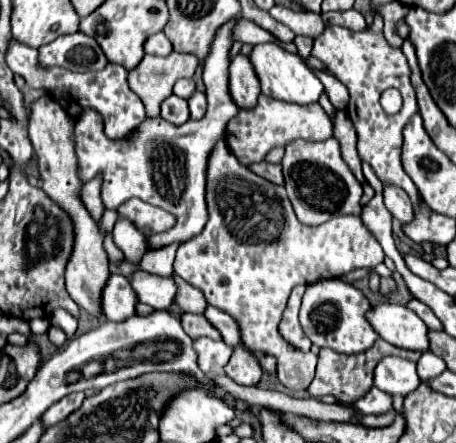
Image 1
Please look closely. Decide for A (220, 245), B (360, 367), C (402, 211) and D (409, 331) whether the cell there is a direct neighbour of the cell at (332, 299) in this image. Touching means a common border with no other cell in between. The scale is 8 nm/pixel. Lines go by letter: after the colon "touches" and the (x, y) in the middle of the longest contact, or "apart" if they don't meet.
A: touches (322, 278)
B: touches (349, 353)
C: apart
D: touches (371, 323)

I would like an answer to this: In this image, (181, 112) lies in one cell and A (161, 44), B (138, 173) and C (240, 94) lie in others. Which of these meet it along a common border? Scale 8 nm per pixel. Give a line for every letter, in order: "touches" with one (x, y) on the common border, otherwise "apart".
A: apart
B: touches (173, 123)
C: apart

